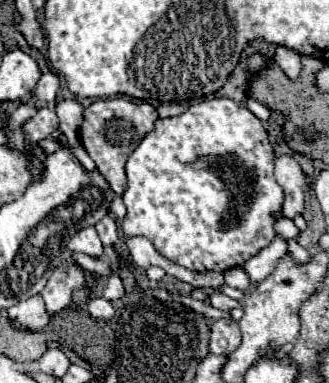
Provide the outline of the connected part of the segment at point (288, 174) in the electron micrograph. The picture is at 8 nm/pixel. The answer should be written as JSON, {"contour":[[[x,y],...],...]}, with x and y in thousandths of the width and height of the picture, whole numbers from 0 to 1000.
{"contour":[[[851,405],[839,410],[839,441],[833,441],[845,483],[863,493],[863,535],[857,535],[857,561],[863,567],[894,567],[924,551],[924,483],[930,483],[930,457],[900,426],[894,410],[881,405]]]}

